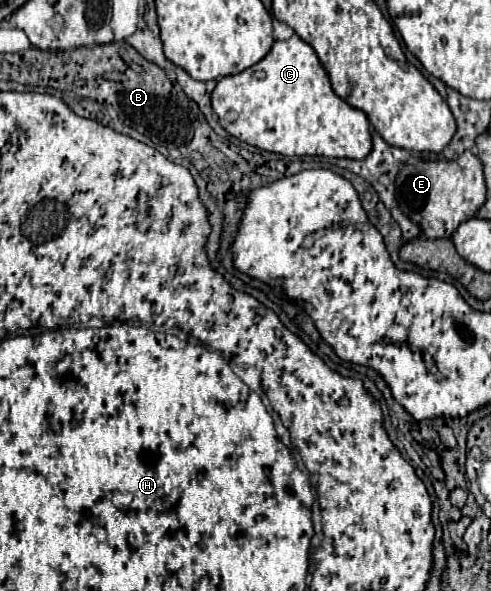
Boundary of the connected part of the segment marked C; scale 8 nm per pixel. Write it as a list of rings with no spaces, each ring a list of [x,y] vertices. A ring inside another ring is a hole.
[[[296,34],[284,42],[276,40],[272,50],[248,70],[234,76],[220,78],[212,92],[212,110],[216,112],[220,126],[230,136],[266,152],[276,152],[284,156],[296,154],[296,156],[364,160],[372,150],[370,124],[368,124],[368,134],[366,134],[366,114],[362,110],[348,106],[342,98],[334,94],[328,74],[322,68],[316,52]]]

